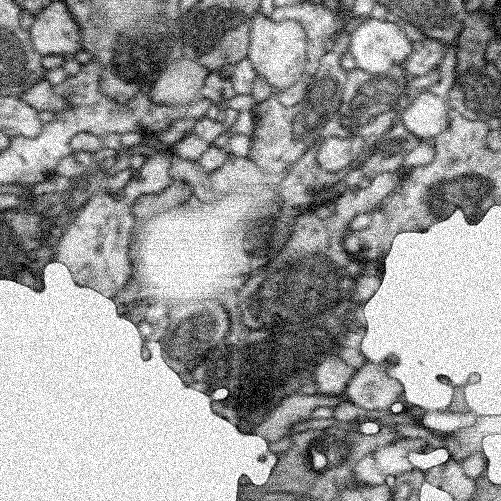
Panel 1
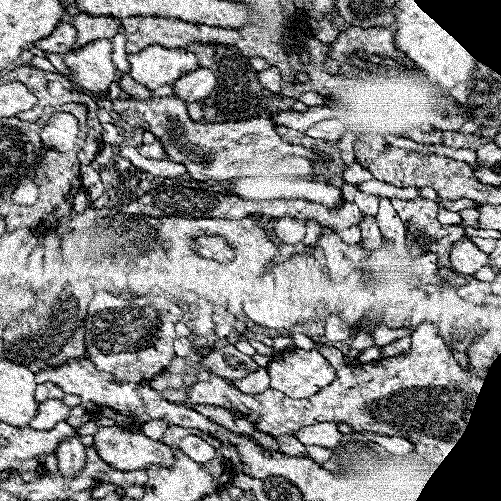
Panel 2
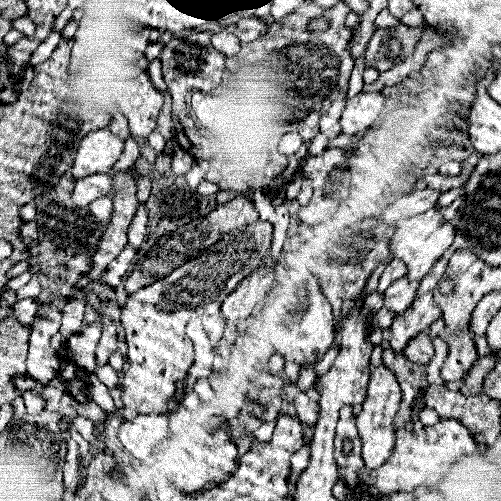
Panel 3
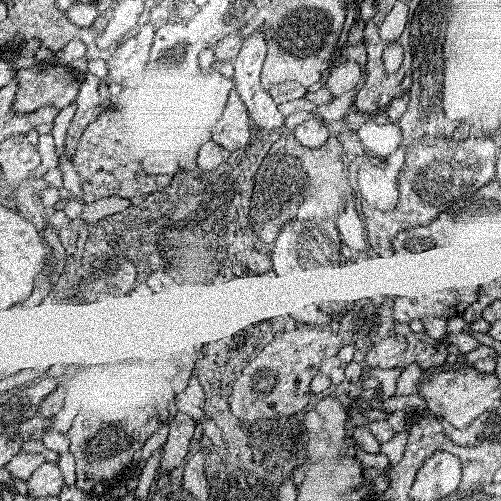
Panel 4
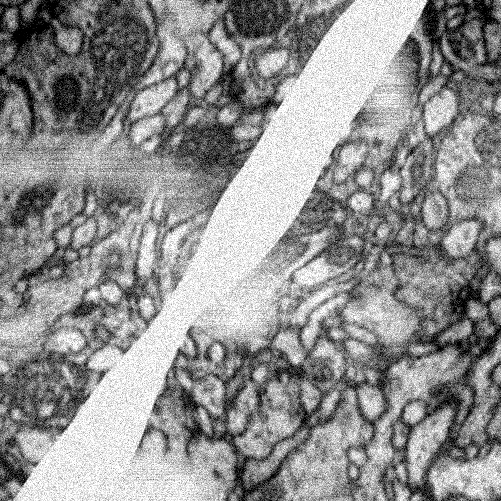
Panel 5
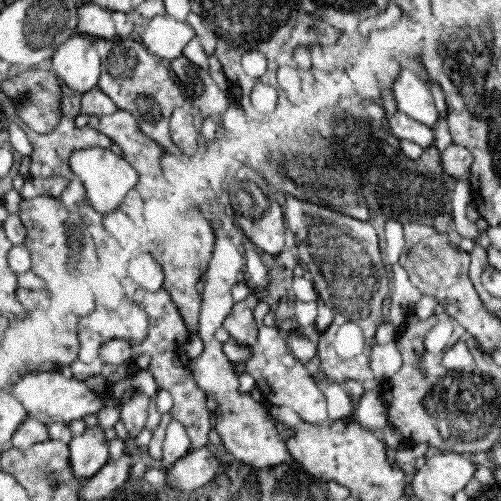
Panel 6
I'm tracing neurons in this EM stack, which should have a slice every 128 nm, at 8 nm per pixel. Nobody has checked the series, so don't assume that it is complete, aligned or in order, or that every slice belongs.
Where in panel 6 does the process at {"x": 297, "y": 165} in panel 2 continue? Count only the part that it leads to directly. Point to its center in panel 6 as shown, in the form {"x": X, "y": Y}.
{"x": 424, "y": 308}

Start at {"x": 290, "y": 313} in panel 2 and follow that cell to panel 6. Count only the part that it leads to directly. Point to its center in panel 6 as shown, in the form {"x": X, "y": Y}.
{"x": 370, "y": 414}

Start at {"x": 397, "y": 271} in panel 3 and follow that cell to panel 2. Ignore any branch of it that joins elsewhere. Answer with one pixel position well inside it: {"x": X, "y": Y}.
{"x": 44, "y": 391}

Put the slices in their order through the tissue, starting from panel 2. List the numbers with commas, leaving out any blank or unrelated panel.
2, 3, 5, 6, 1, 4

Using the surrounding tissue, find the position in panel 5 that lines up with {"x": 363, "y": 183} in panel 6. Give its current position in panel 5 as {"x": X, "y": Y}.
{"x": 186, "y": 184}

